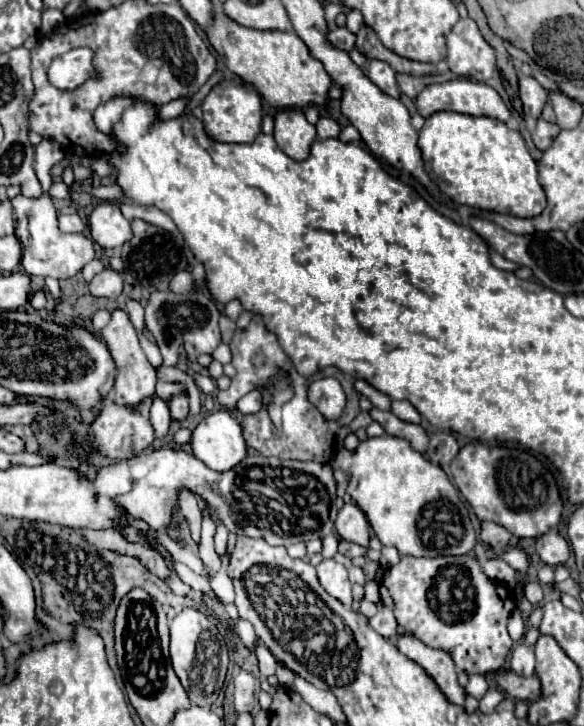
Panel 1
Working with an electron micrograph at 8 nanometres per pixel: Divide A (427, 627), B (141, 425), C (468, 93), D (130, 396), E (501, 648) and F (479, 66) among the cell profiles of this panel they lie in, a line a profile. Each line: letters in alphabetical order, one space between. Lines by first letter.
A E
B
C
D
F

